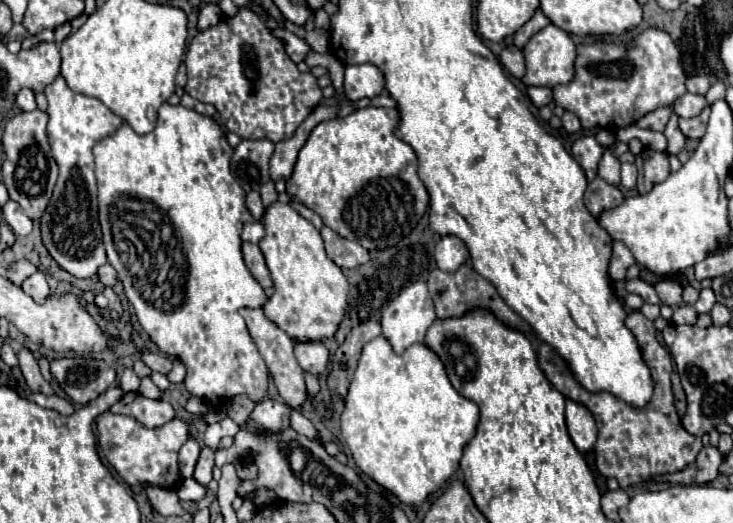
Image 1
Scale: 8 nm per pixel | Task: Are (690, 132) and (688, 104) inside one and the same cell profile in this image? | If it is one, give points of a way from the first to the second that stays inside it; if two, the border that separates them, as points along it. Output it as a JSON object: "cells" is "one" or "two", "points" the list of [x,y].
{"cells":"two","points":[[679,118],[691,119],[692,117],[697,117],[707,106]]}

